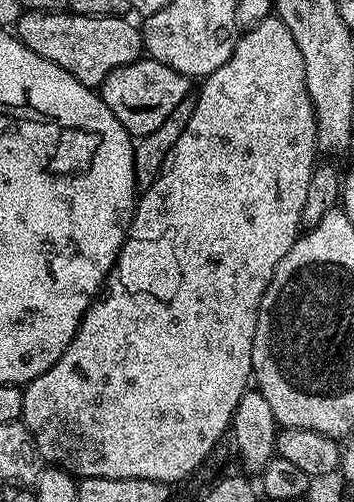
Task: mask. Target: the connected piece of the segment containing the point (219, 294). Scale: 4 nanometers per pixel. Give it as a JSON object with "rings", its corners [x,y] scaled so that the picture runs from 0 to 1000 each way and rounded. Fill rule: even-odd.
{"rings":[[[782,36],[740,40],[698,64],[692,58],[655,100],[655,116],[644,116],[621,139],[579,153],[568,167],[571,177],[554,183],[542,235],[531,235],[520,267],[497,275],[497,291],[469,333],[441,363],[429,363],[429,371],[387,392],[356,484],[336,498],[322,536],[299,550],[282,588],[237,625],[220,661],[203,673],[192,697],[169,705],[158,729],[124,737],[113,753],[85,759],[62,783],[68,817],[59,839],[90,865],[107,906],[133,926],[184,932],[220,952],[395,952],[492,968],[500,956],[531,954],[590,912],[616,875],[636,861],[641,867],[667,809],[712,757],[712,681],[746,578],[757,578],[757,562],[768,562],[780,530],[791,530],[802,506],[825,498],[847,468],[870,363],[893,333],[887,303],[898,283],[898,253],[859,155],[859,116],[847,116],[847,92],[836,92],[825,60],[814,60],[808,46]]]}

